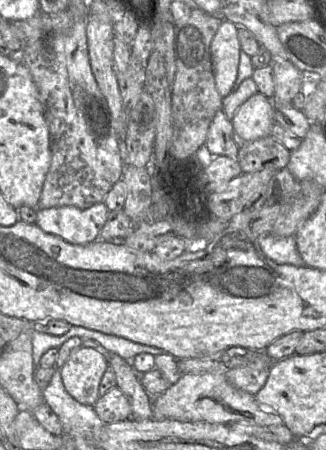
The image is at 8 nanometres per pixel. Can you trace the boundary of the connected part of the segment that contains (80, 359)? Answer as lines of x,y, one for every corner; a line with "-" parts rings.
93,348
76,349
60,369
66,391
79,403
93,406
98,398
99,385
109,362
107,356

